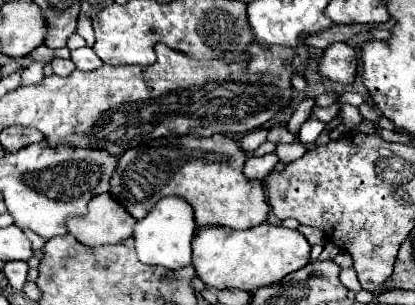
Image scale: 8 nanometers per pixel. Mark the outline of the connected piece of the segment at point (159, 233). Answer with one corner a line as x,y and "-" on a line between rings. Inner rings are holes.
170,196
162,198
142,220
136,222
134,226
134,248
138,254
138,260
142,264
150,266
164,266
168,270
178,270
190,264
192,260
192,238
196,232
196,222
194,222
194,210
184,198
180,196

